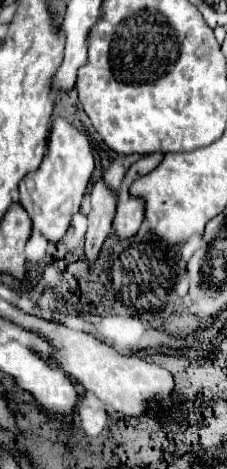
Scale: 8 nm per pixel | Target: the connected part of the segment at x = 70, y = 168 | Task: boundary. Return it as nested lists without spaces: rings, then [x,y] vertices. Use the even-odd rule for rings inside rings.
[[[63,118],[53,120],[47,154],[39,170],[33,174],[27,174],[27,178],[23,178],[23,182],[19,184],[17,204],[21,204],[27,210],[35,232],[43,234],[49,242],[61,240],[61,236],[67,232],[71,224],[73,214],[79,212],[79,206],[81,206],[81,200],[83,200],[83,194],[87,190],[93,170],[95,170],[95,162],[93,162],[87,136],[77,132]]]

